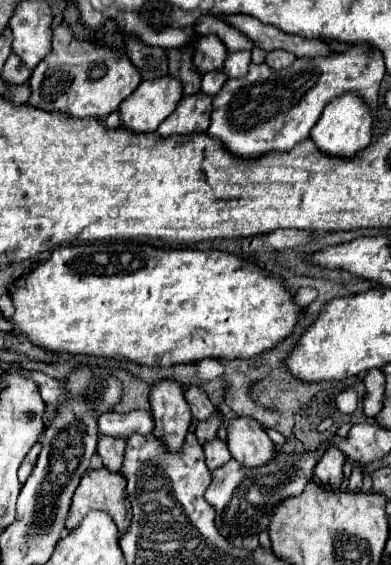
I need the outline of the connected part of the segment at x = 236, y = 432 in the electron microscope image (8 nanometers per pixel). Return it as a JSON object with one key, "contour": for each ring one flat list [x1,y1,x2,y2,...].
{"contour":[[235,417,227,425,227,445,231,457,243,467,261,467,275,455,275,447,259,421]]}

